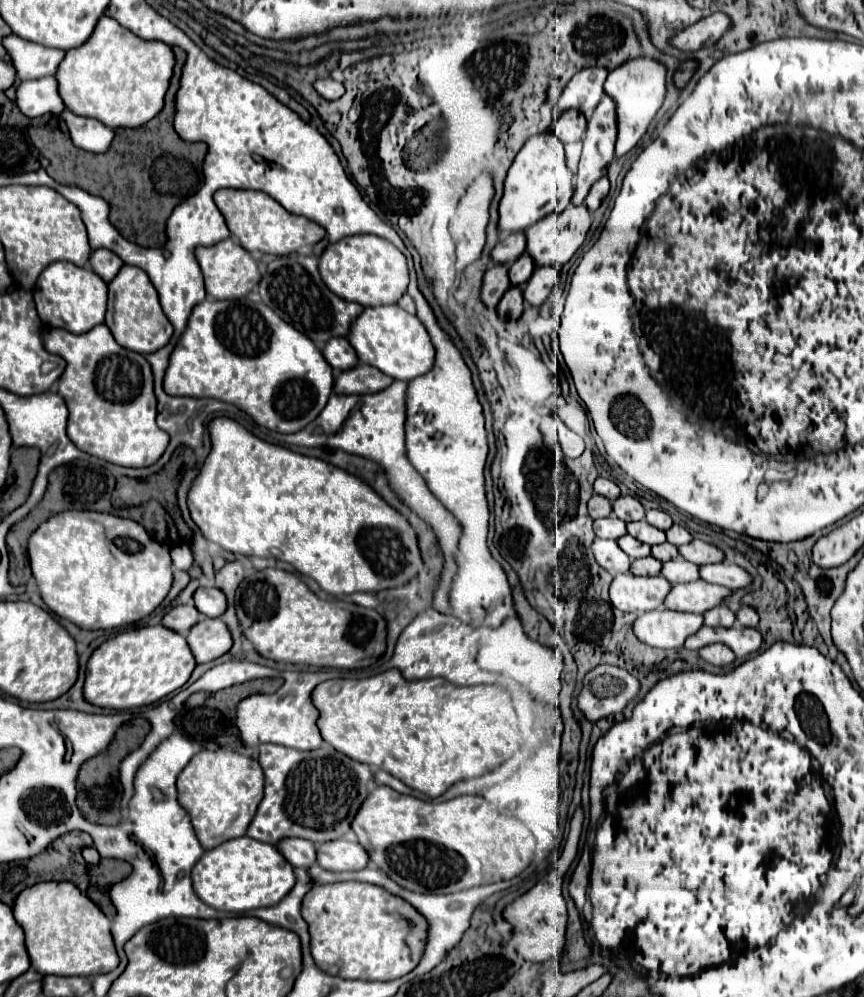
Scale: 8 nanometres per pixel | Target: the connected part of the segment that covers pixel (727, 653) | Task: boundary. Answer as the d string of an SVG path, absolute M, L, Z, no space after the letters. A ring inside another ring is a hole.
M712 643L712 645L706 645L702 647L700 651L700 657L710 663L710 665L718 665L718 667L724 667L724 665L730 665L734 661L734 653L730 647L726 647L724 643Z

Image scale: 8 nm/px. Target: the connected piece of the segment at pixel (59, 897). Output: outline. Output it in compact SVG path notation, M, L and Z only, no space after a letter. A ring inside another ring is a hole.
M66 881L36 883L18 893L12 915L26 935L32 969L40 975L100 975L116 969L118 955L110 937L110 919Z

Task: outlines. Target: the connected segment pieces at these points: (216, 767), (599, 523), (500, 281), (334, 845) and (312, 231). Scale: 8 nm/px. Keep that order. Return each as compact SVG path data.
M230 749L200 751L178 775L178 803L190 813L192 827L204 849L242 837L262 801L264 773L256 759Z
M604 517L594 521L594 533L600 539L620 539L626 535L626 523L618 517Z
M490 265L484 273L484 281L480 287L480 301L486 307L496 307L508 289L508 265Z
M328 841L318 845L316 863L326 871L358 871L368 865L368 853L360 843Z
M218 189L214 193L214 203L224 215L230 233L246 251L256 249L272 255L288 255L302 245L316 245L326 235L326 231L318 223L288 213L278 201L262 191Z

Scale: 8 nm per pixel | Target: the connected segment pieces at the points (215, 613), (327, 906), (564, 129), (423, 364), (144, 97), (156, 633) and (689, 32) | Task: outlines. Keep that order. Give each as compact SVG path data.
M198 587L194 593L194 605L206 617L220 617L226 609L226 597L216 587Z
M344 881L344 883L328 883L314 885L302 899L300 909L304 921L310 931L310 953L318 969L328 975L336 975L342 979L366 979L366 981L392 981L406 973L410 973L424 949L426 941L426 921L400 897L390 895L386 889L360 883L360 881Z
M570 109L554 117L550 131L556 133L564 145L574 143L582 139L586 131L586 119L582 113L576 113L576 109Z
M380 305L366 307L356 321L352 321L348 341L354 347L358 359L368 363L392 379L412 381L418 375L424 375L434 365L434 347L424 325L416 315L406 313L398 305Z
M102 15L90 39L66 51L56 73L64 107L82 117L94 117L104 125L140 127L160 113L174 69L174 53L166 43L136 37L112 17Z
M162 625L128 629L92 651L86 665L84 699L96 707L116 711L152 705L180 689L188 681L194 667L196 661L182 635Z
M712 13L700 19L698 23L672 35L670 45L680 51L698 51L702 47L710 47L720 39L720 35L728 29L728 25L730 21L724 13Z

